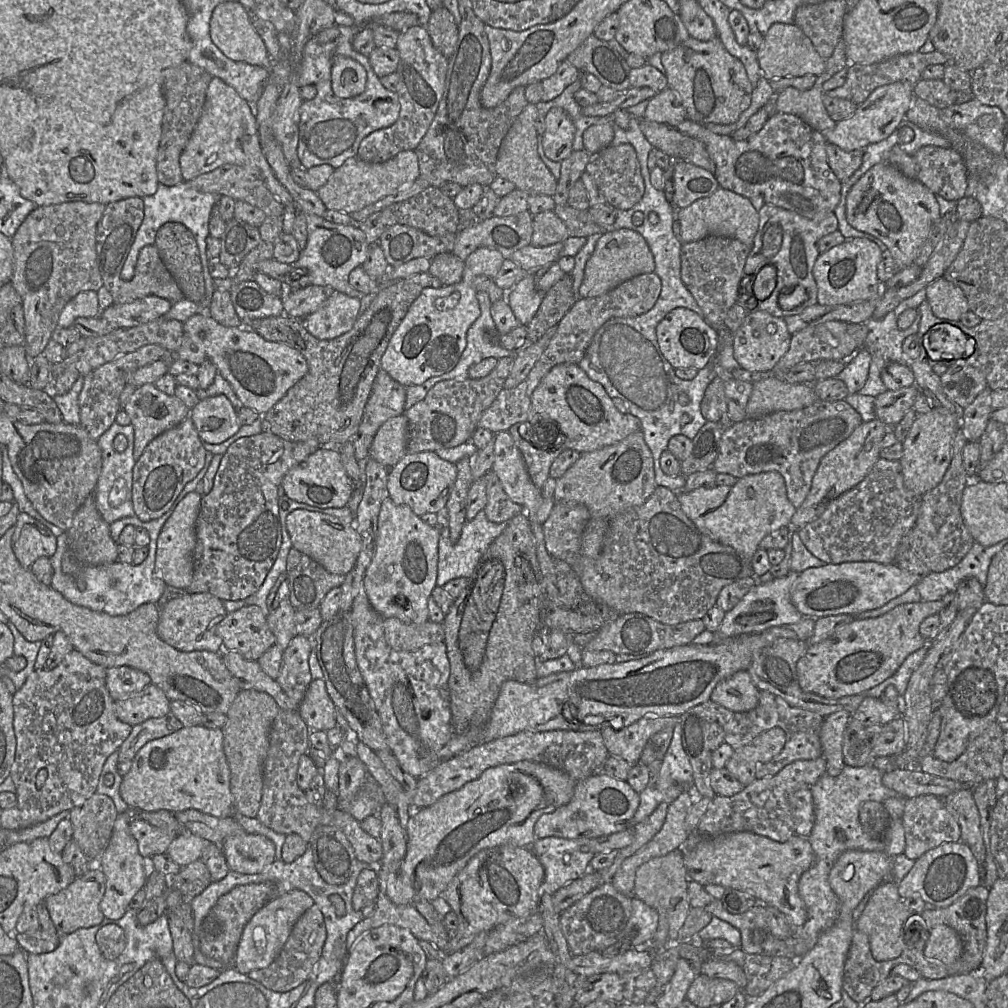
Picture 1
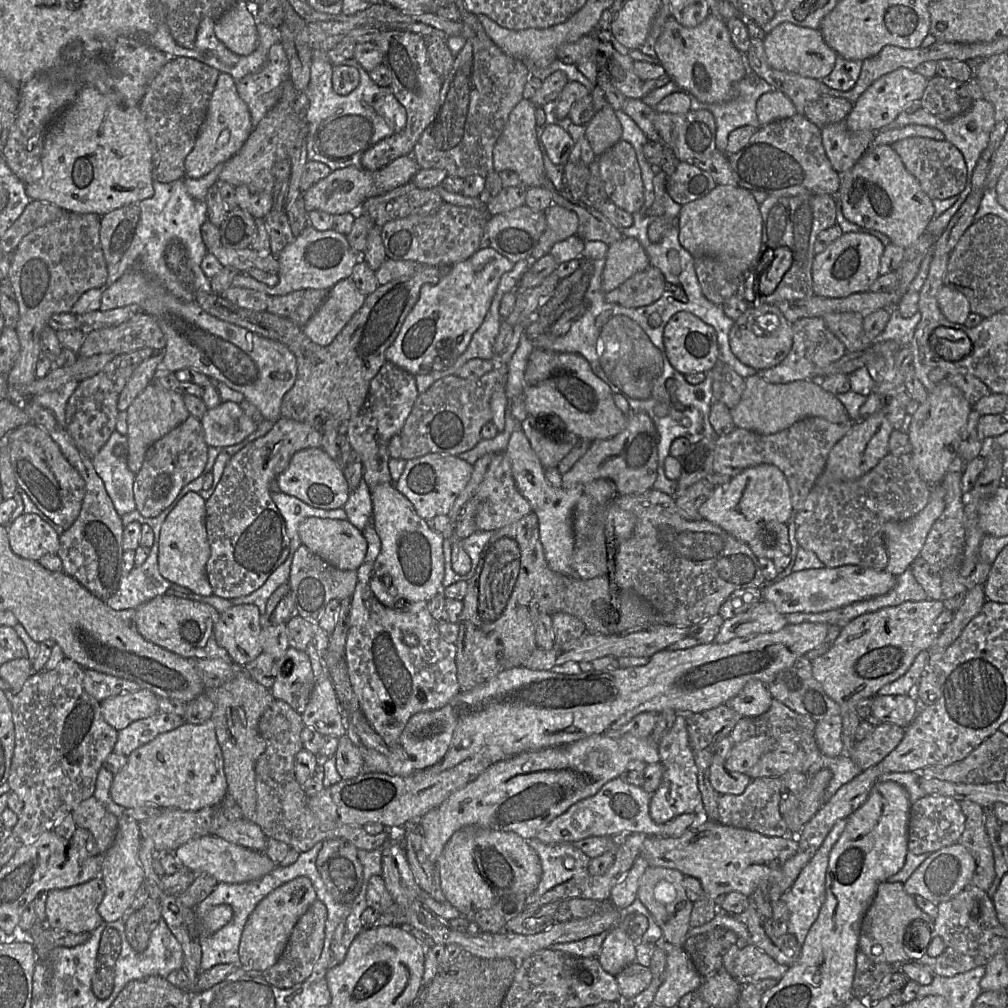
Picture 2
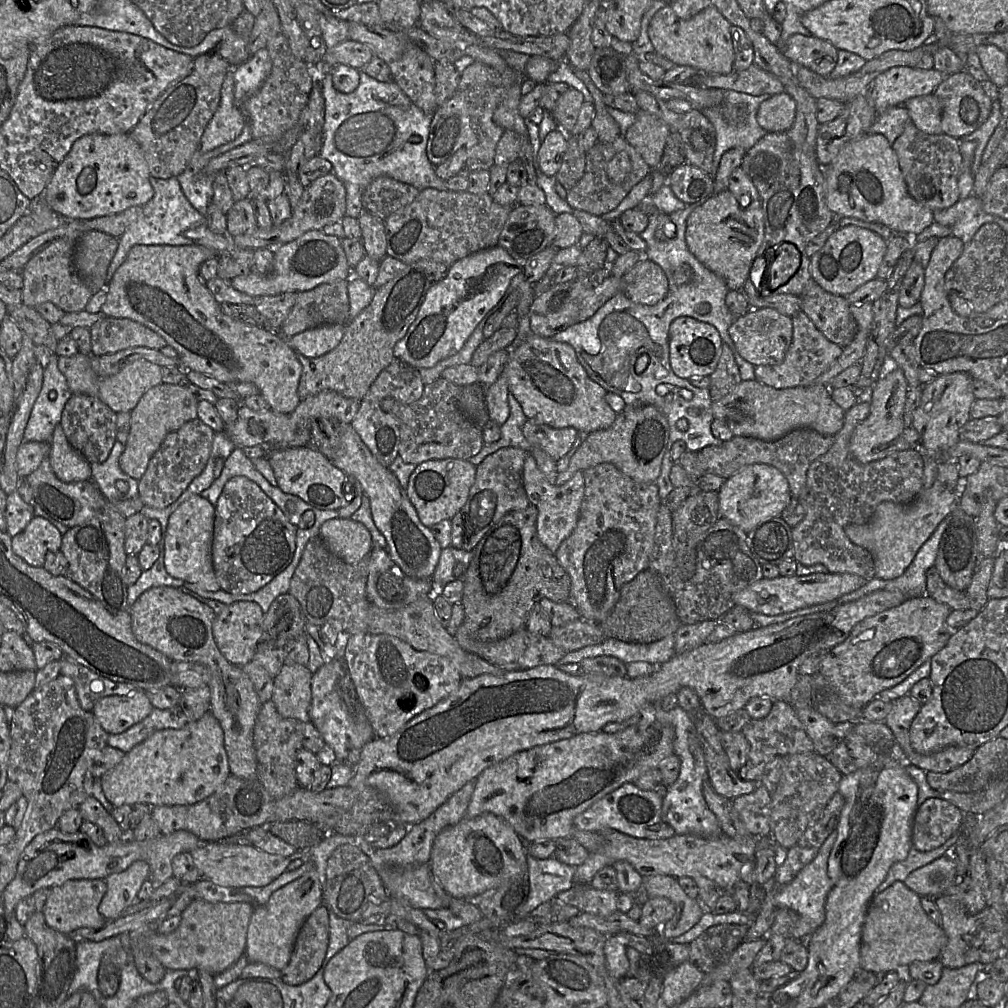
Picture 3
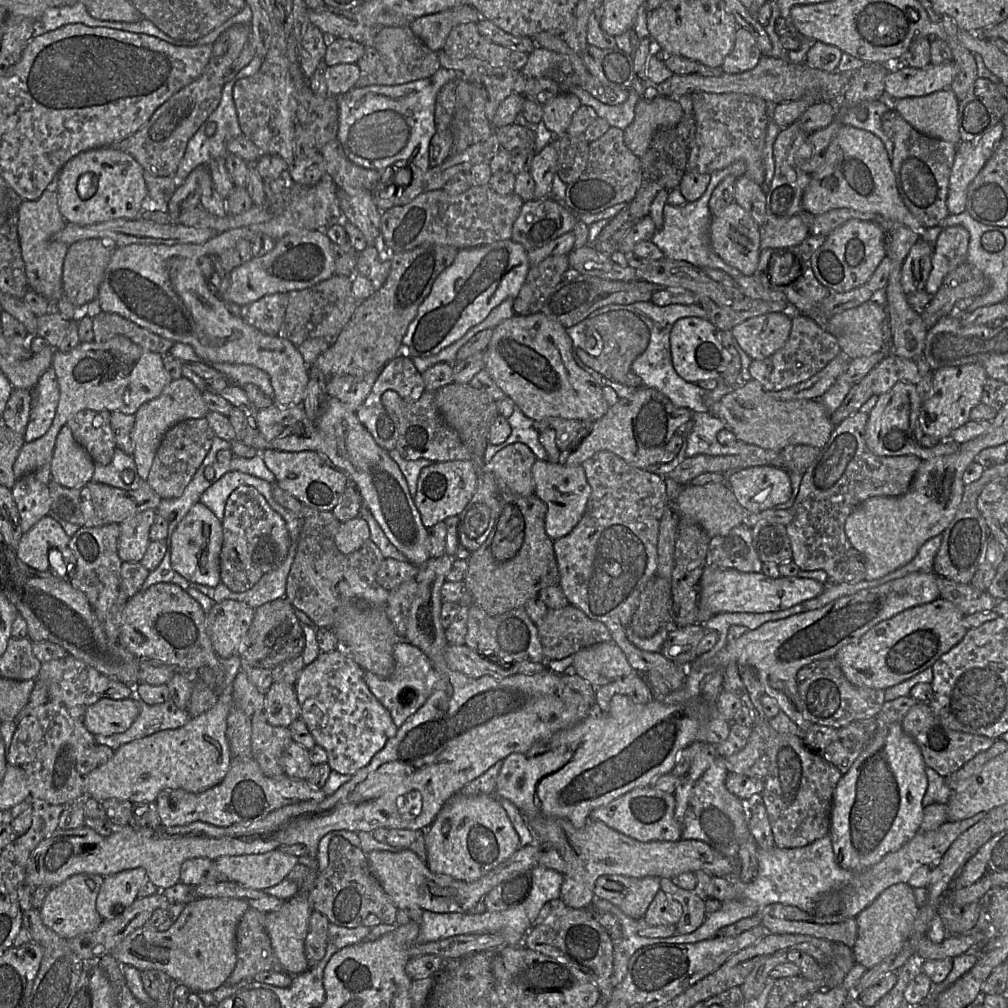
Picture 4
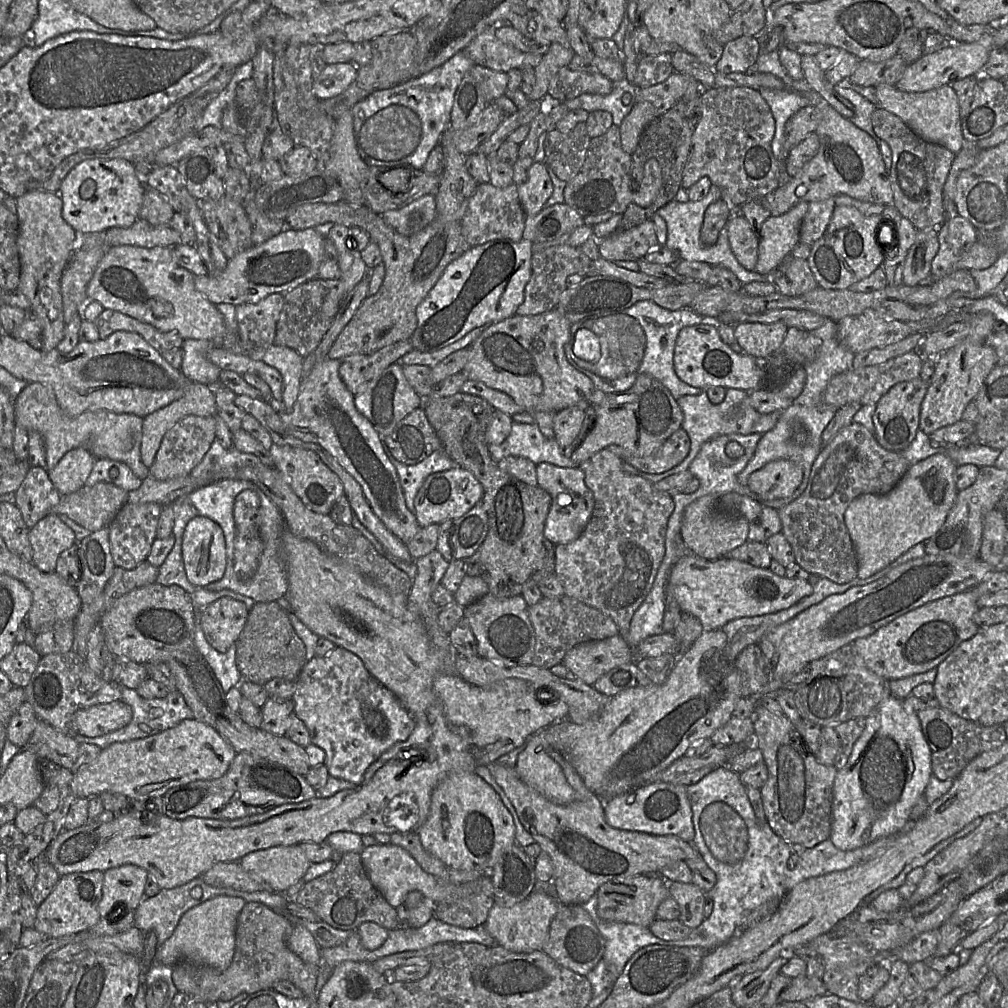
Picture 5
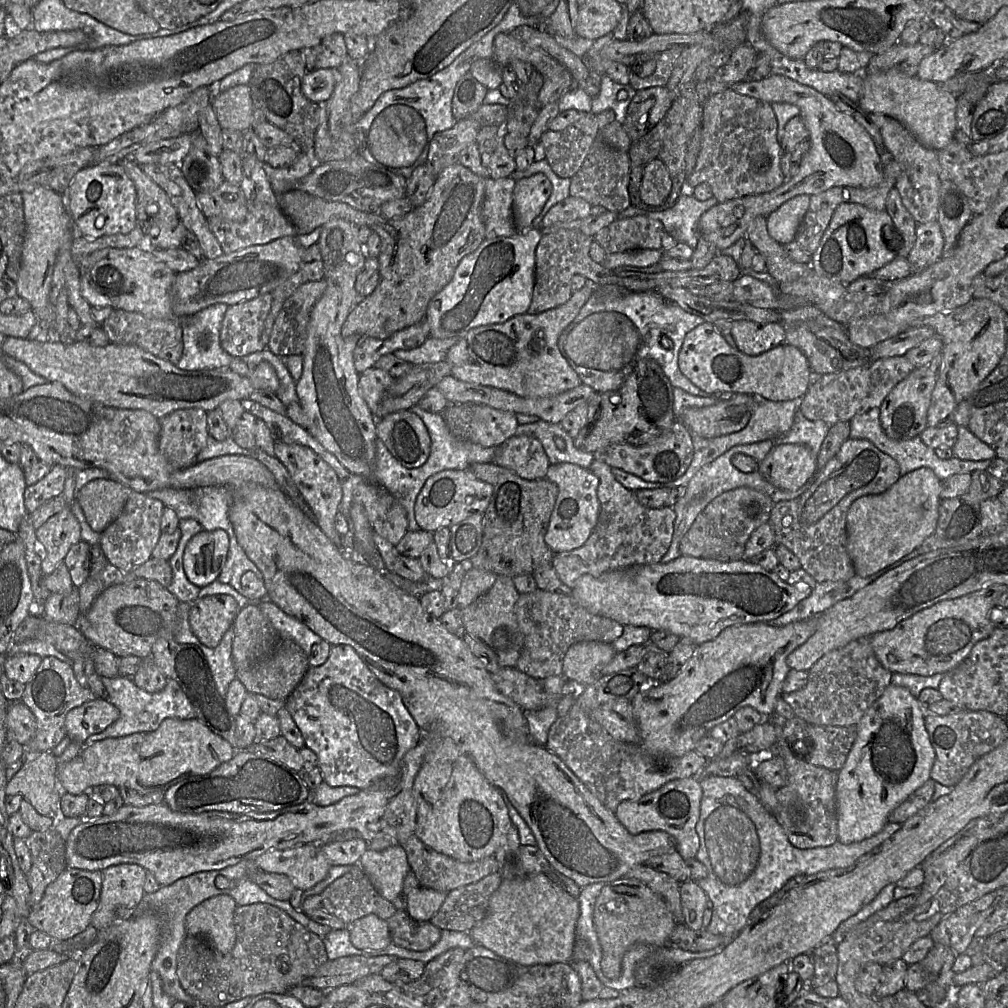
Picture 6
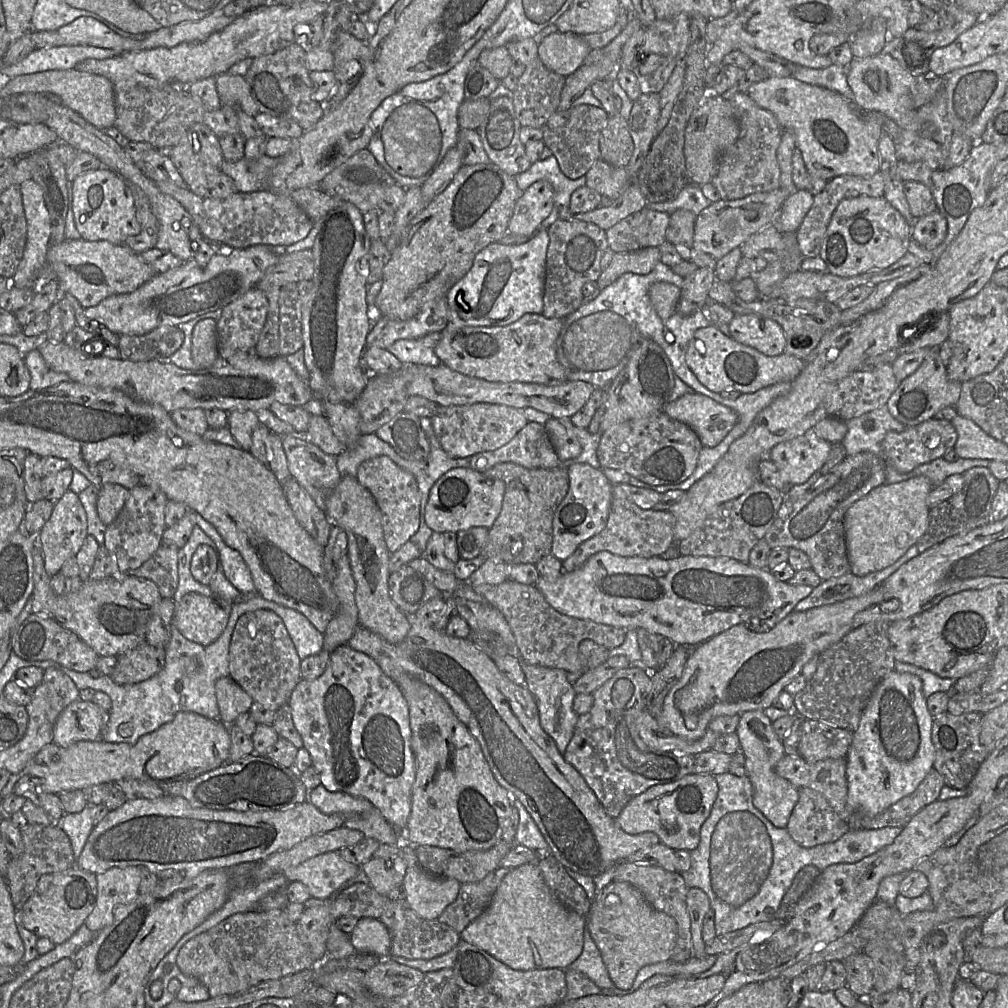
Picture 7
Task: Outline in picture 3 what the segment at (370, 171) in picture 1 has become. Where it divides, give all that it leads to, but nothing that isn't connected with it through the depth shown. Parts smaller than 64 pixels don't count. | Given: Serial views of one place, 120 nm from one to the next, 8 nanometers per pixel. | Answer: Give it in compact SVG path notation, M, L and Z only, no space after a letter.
M333 173L319 177L309 186L304 188L303 193L295 207L292 208L291 216L280 225L272 225L269 229L254 227L243 234L232 238L233 243L242 249L271 248L288 243L300 237L310 230L321 230L325 225L340 222L345 216L346 189L341 180Z

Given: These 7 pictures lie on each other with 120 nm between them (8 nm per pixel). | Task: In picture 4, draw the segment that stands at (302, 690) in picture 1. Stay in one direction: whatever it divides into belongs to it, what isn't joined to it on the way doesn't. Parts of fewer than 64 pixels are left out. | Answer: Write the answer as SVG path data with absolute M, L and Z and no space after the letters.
M273 682L266 693L264 712L269 724L289 727L301 716L295 685Z

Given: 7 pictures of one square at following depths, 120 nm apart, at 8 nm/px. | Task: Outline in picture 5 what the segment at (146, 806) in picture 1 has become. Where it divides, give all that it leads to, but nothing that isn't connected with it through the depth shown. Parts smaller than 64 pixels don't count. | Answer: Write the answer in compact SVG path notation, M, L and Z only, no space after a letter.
M192 718L146 738L116 742L102 749L93 762L73 773L71 789L77 798L87 799L103 792L119 793L137 800L163 797L173 787L219 779L227 772L236 754L214 728Z

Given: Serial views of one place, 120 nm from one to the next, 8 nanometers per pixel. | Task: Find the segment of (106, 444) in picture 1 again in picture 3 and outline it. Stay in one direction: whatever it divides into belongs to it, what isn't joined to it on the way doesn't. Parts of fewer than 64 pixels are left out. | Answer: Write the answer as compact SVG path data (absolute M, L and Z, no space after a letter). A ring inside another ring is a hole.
M116 440L108 458L102 463L92 463L91 480L110 502L131 499L138 496L139 481L125 474L119 466L119 458L125 449L125 444ZM118 480L128 484L128 492L121 493L116 488Z

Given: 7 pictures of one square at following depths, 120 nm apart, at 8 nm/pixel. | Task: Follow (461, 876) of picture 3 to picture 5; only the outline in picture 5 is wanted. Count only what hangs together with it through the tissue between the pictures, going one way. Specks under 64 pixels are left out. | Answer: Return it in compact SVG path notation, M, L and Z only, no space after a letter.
M453 771L437 784L428 816L417 833L428 853L453 869L465 871L490 870L501 854L516 844L510 812L496 792L474 772Z

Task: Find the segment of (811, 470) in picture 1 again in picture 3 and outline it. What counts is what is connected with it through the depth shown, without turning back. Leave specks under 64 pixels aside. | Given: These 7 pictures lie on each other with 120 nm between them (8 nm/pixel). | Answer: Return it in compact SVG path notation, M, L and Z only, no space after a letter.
M810 428L792 430L776 441L763 441L753 437L734 436L717 446L707 446L697 451L699 475L714 474L729 478L743 467L764 463L777 468L786 478L791 497L798 499L806 484L806 474L811 463L825 454L834 442L834 436L821 434Z

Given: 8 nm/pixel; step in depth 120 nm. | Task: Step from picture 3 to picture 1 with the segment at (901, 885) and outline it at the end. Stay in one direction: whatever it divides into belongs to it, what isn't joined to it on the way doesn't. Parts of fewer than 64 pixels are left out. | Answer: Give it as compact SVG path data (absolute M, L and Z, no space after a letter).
M886 880L870 893L868 904L856 921L856 929L865 933L870 942L871 953L878 962L898 958L904 949L902 928L912 912L904 905L898 892L898 885Z

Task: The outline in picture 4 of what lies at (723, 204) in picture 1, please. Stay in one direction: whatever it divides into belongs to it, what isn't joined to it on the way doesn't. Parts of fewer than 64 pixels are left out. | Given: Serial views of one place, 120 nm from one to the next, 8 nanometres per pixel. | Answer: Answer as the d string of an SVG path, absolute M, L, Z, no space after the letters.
M732 202L712 216L710 240L713 251L726 264L739 270L743 276L751 276L755 272L760 256L761 228L737 203Z

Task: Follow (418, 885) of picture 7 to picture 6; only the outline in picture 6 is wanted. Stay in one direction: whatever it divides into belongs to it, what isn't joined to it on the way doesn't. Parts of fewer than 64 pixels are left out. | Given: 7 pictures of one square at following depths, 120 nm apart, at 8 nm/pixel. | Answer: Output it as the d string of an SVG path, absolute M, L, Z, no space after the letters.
M418 886L408 894L406 912L415 921L428 922L438 912L446 896L446 892Z

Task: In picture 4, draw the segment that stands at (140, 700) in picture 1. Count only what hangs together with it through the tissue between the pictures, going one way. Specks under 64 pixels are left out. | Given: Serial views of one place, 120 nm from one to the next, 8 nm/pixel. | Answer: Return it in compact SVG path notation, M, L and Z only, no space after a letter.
M132 697L123 700L102 698L89 706L83 723L93 735L111 736L124 733L140 712L140 705Z

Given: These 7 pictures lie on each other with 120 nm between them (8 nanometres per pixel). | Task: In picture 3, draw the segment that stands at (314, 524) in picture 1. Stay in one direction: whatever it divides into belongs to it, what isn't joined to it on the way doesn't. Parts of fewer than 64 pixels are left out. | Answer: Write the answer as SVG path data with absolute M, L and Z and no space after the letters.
M336 518L321 525L319 537L328 549L348 564L356 564L372 550L372 535L364 524L351 518Z

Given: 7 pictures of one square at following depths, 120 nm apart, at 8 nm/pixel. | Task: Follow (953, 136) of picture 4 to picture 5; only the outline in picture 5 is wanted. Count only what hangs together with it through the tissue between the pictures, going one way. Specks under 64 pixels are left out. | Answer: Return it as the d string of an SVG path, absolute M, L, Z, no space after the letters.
M879 84L875 89L878 108L884 108L898 116L923 140L944 146L953 154L958 153L964 146L959 103L952 85L944 85L926 92L905 92L889 84Z

